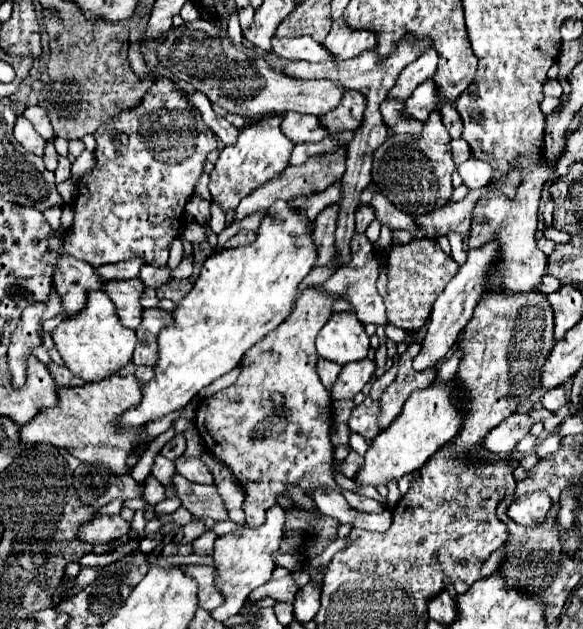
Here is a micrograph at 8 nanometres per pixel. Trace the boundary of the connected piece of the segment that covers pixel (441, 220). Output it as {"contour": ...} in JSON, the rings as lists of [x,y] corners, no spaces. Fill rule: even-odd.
{"contour":[[[471,190],[461,202],[451,200],[445,208],[433,210],[433,214],[417,216],[415,222],[417,222],[419,232],[415,234],[409,230],[395,230],[393,242],[395,244],[409,244],[409,242],[423,240],[423,238],[437,240],[439,236],[445,236],[449,232],[457,232],[457,234],[465,236],[469,232],[471,212],[483,194],[485,194],[485,190]]]}

